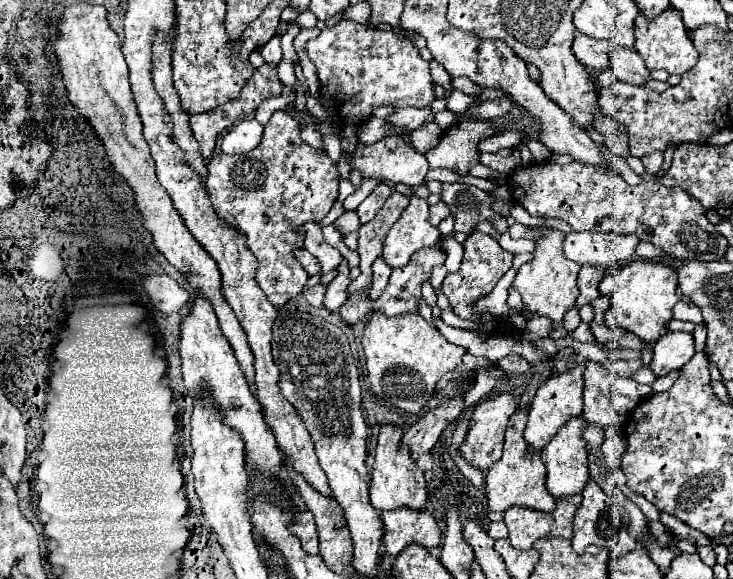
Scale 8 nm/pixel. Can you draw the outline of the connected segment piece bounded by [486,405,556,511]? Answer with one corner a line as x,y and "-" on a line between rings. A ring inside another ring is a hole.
520,405
506,429
504,455
486,473
486,495
492,511
506,511
512,505
532,507
538,511
552,511
556,507
556,499
552,499
552,495
548,495
546,489
546,469
540,457
542,451
528,451
528,443
524,443
526,423
528,423
528,407

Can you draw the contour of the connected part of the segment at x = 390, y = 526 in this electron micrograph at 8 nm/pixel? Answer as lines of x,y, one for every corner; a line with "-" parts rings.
400,507
396,511
384,511
384,541
386,555
396,557
408,543
420,543
424,547
436,547
440,543
440,527
430,509
412,511

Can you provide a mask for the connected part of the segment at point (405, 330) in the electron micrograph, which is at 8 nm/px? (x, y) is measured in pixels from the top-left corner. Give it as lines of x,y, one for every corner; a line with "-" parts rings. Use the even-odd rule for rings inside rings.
374,313
366,325
362,347
372,391
406,413
422,411
436,395
438,381
456,371
466,353
464,347
448,343
438,329
414,313
402,313
396,317

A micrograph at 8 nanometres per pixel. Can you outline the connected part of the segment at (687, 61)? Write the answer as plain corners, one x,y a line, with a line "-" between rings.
670,7
656,19
644,19
644,15
638,15
634,37
636,37
636,51
640,53
648,69
666,69
668,73
682,75
692,65
696,65
698,51
680,19
680,11
676,11
674,7

